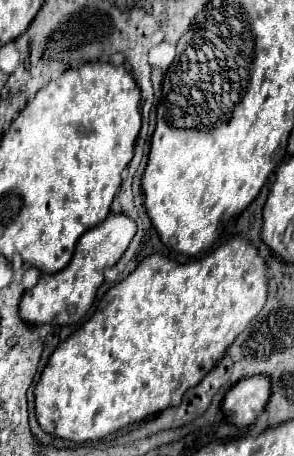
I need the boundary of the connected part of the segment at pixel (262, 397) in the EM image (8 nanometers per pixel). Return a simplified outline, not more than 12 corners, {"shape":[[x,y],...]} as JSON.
{"shape":[[265,376],[241,378],[223,398],[229,424],[249,426],[271,396]]}

